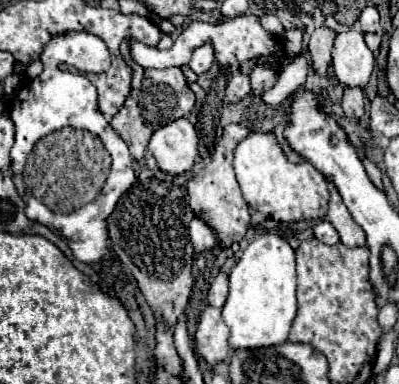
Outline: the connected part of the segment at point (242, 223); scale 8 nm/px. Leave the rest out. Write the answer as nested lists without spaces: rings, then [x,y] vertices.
[[[229,124],[225,128],[223,136],[214,146],[209,166],[199,170],[199,174],[195,174],[187,182],[187,197],[191,210],[193,210],[197,218],[205,220],[217,232],[221,248],[229,248],[233,242],[239,242],[245,236],[245,232],[247,232],[247,228],[251,224],[247,202],[241,196],[239,184],[235,180],[235,172],[233,172],[233,152],[235,152],[235,146],[243,138],[247,138],[247,134],[251,134],[251,130],[247,126]]]

